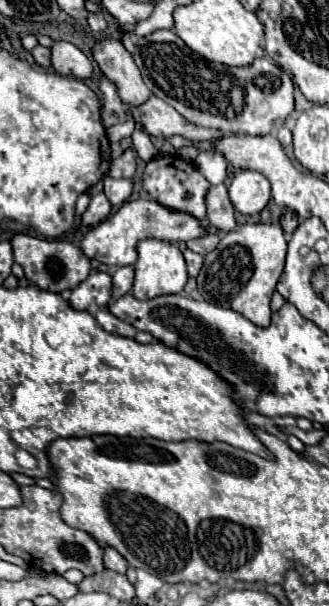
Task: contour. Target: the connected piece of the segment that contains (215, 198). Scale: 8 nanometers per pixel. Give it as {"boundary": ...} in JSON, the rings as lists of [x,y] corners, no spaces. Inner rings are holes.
{"boundary":[[[212,186],[208,196],[206,196],[206,206],[208,206],[208,222],[220,230],[220,232],[230,232],[236,228],[236,210],[228,198],[226,186]]]}

